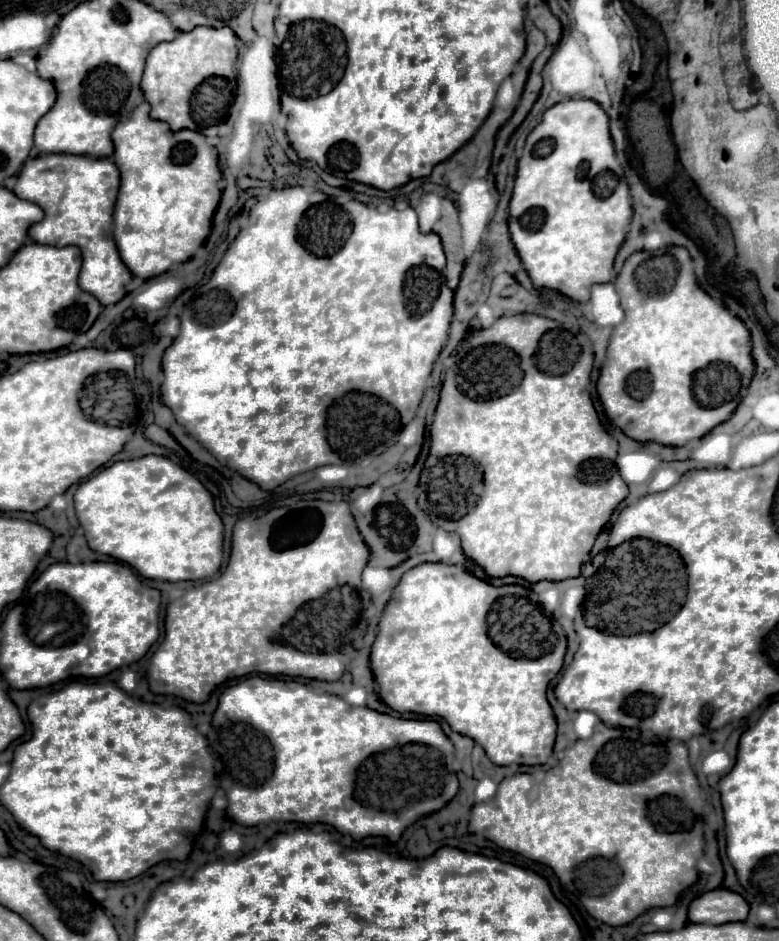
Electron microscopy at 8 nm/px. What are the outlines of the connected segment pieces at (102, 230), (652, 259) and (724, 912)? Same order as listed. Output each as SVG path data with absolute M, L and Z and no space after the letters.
M42 155L36 159L28 159L18 175L18 183L14 187L14 193L24 199L40 205L44 209L44 219L40 223L34 223L28 231L28 235L42 245L52 247L68 247L76 245L82 251L82 271L80 271L80 287L96 299L102 301L102 305L114 305L126 297L126 285L132 281L132 273L120 259L120 251L116 247L114 235L112 235L112 213L114 203L120 187L120 171L114 161L110 159L96 159L86 155Z
M670 247L664 255L634 253L614 281L624 309L624 321L614 327L608 363L600 371L598 395L610 421L636 441L656 441L680 447L726 423L742 403L754 377L752 337L740 317L710 297L696 281L686 247Z
M714 889L692 901L688 919L692 923L722 925L730 921L746 921L750 905L746 899L730 889Z

